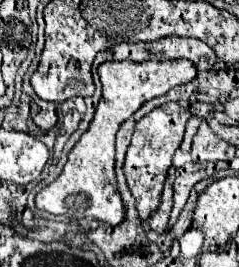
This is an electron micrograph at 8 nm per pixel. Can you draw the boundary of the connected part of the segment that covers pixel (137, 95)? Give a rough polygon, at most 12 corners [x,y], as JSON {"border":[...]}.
{"border":[[189,60],[103,62],[103,96],[61,176],[35,196],[53,216],[117,226],[115,134],[191,82]]}

